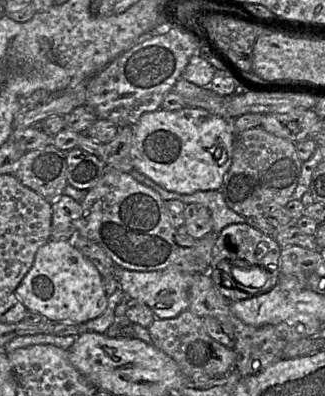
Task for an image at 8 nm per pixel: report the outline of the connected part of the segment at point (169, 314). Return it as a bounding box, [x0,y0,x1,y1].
[115,266,192,319]

